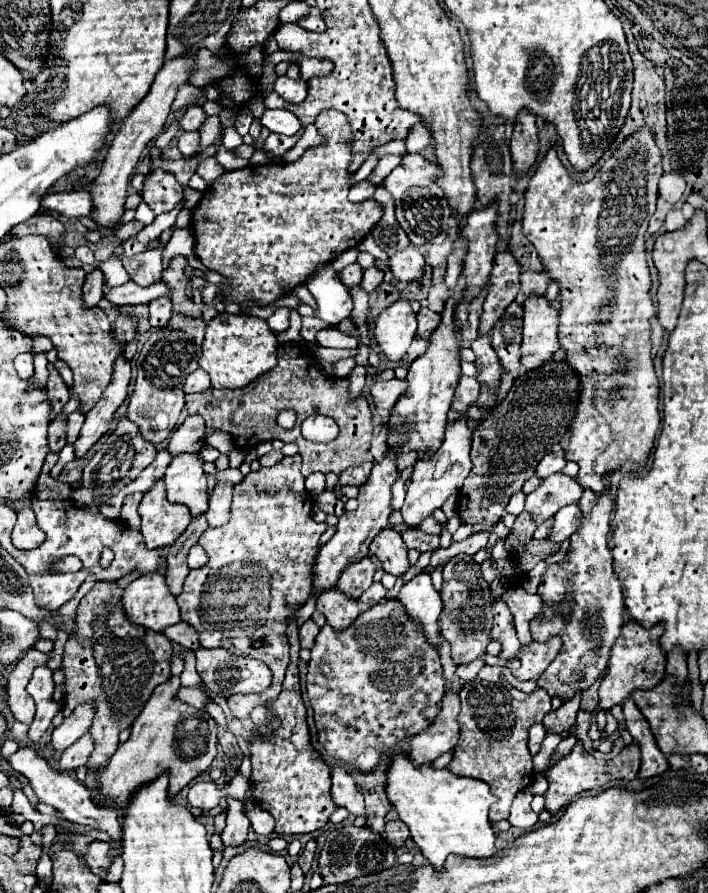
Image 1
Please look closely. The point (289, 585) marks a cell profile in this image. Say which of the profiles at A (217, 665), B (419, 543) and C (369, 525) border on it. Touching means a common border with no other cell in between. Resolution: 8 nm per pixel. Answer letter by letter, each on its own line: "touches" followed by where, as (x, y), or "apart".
A: touches (243, 656)
B: apart
C: touches (312, 567)

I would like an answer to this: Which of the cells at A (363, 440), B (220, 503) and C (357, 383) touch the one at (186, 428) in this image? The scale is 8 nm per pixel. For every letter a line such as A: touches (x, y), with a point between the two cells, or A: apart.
A: touches (200, 417)
B: apart
C: apart

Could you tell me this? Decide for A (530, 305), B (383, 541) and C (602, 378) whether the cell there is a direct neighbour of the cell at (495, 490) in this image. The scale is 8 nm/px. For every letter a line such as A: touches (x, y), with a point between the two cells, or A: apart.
A: touches (539, 367)
B: apart
C: touches (579, 393)

